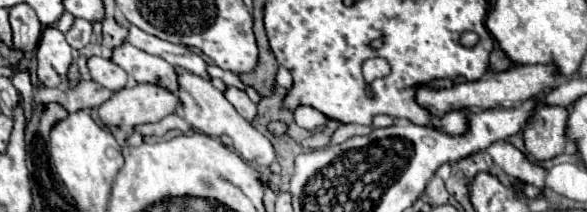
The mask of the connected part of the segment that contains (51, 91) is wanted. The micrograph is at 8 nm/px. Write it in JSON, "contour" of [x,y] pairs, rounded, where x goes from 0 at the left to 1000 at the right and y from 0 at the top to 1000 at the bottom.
{"contour":[[[138,377],[128,406],[101,406],[101,415],[63,415],[56,443],[56,500],[60,491],[107,491],[107,509],[121,538],[131,519],[152,519],[172,500],[179,472],[186,472],[193,434],[175,415],[172,396],[158,377]]]}

